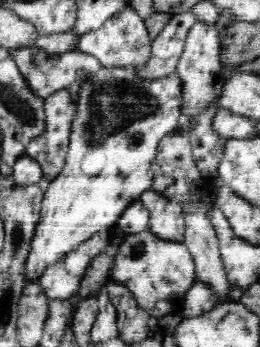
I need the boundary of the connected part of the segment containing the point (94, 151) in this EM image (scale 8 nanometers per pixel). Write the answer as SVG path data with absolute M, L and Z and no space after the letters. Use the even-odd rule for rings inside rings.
M111 67L97 72L93 80L80 84L76 101L78 117L71 133L66 165L44 192L40 216L29 242L29 254L25 258L23 290L38 282L52 264L59 262L96 232L111 232L124 211L139 200L142 193L151 189L154 172L149 166L160 151L161 141L173 134L184 118L184 100L187 99L184 96L184 82L177 72L151 81L136 76L129 67Z

